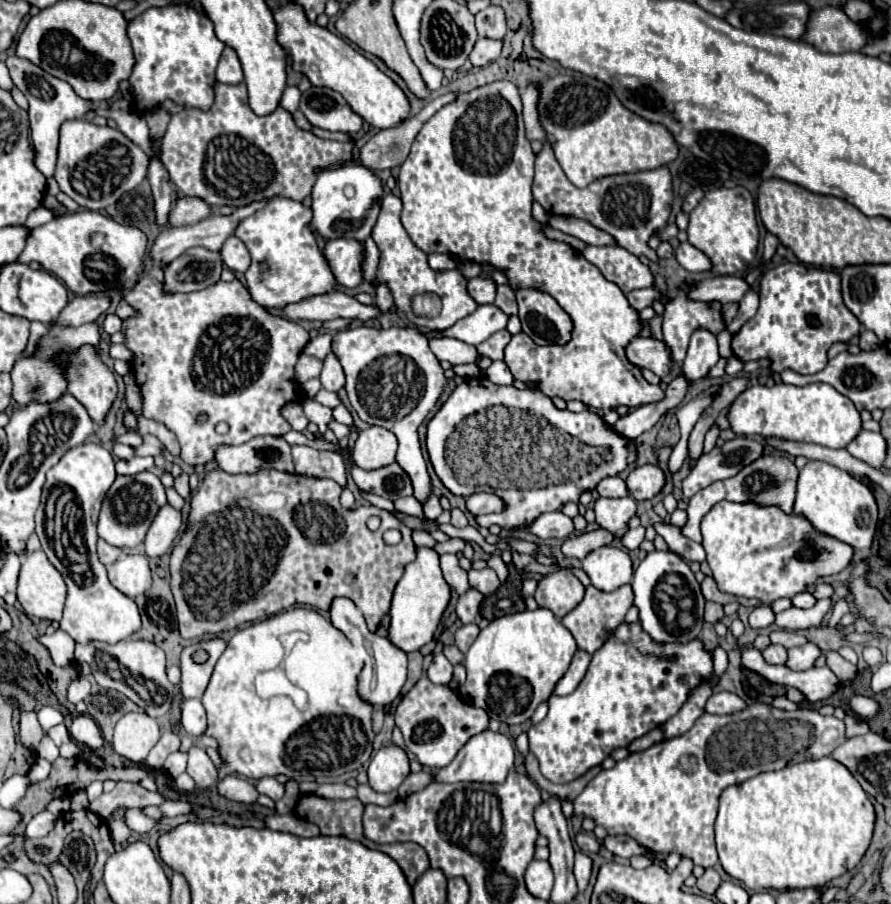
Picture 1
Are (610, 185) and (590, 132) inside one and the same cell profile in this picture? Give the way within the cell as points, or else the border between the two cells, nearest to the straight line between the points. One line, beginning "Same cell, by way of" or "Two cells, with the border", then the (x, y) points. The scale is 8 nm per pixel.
Two cells, with the border (562, 168), (567, 178), (577, 188), (586, 188), (591, 182), (605, 176), (647, 170)

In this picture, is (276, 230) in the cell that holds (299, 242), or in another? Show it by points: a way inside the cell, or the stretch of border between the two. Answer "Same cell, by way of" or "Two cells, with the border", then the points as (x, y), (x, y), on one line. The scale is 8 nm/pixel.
Same cell, by way of (295, 242)

